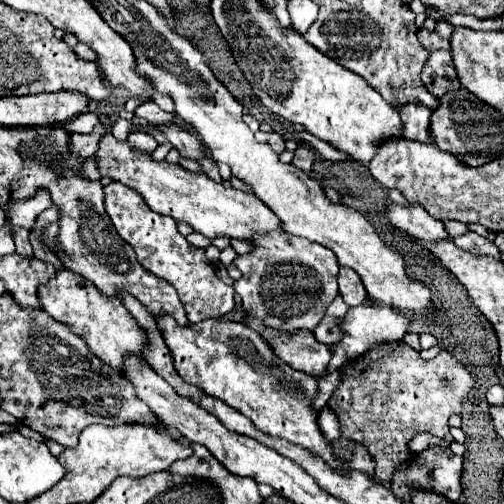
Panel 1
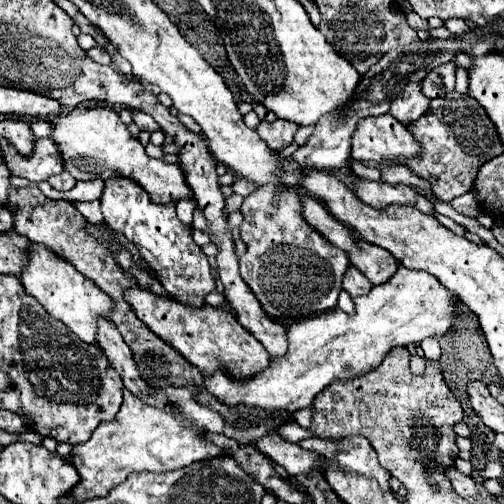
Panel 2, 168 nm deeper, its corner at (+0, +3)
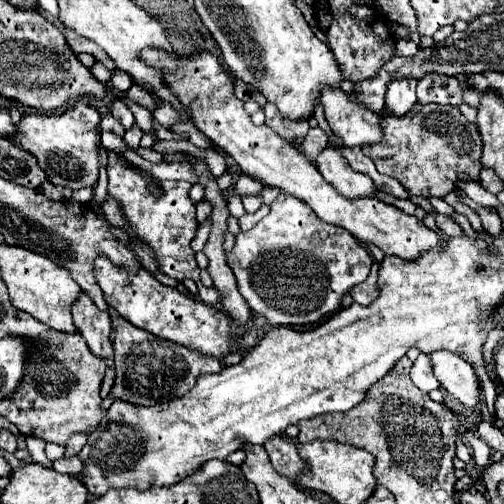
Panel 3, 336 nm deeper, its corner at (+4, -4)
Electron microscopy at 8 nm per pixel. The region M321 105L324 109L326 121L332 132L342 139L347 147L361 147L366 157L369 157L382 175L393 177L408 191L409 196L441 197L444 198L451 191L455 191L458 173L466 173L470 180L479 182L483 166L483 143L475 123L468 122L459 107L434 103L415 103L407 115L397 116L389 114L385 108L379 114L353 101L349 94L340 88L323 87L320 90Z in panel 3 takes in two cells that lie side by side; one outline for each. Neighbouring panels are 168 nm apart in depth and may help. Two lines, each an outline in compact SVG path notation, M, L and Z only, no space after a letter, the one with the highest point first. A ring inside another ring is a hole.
M323 87L320 90L321 105L332 132L347 147L371 146L383 139L380 114L353 101L340 88Z
M415 103L407 115L397 116L389 114L385 108L380 113L380 128L383 139L371 146L362 146L362 152L369 157L382 175L393 177L408 191L409 196L441 197L444 198L451 191L455 191L458 173L466 173L470 180L479 182L483 166L483 143L475 123L468 122L459 107L434 103Z

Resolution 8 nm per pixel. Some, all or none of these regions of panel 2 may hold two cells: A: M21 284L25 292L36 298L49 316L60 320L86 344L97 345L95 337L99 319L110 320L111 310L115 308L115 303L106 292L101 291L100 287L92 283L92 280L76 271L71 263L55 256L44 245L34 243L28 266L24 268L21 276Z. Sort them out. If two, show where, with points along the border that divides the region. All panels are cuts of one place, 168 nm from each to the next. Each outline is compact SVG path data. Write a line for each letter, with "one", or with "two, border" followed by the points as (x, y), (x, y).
A: one

